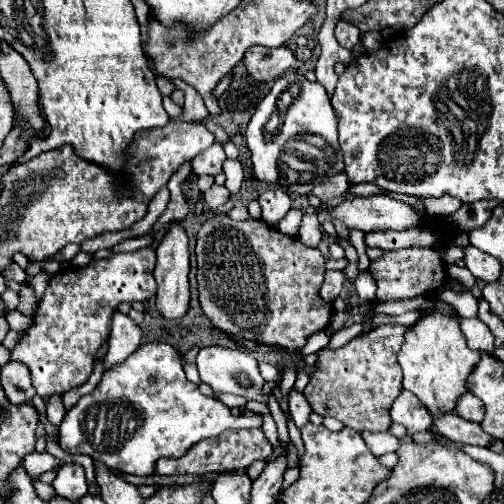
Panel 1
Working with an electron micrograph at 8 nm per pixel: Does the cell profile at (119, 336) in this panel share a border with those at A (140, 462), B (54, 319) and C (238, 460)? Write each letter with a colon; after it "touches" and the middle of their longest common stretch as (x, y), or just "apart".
A: touches (123, 361)
B: touches (110, 326)
C: apart

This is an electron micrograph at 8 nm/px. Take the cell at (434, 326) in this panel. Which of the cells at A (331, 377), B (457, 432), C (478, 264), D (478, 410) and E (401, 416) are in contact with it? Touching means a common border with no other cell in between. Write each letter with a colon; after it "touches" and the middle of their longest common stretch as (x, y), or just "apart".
A: touches (397, 358)
B: touches (443, 415)
C: apart
D: touches (459, 399)
E: touches (419, 402)

